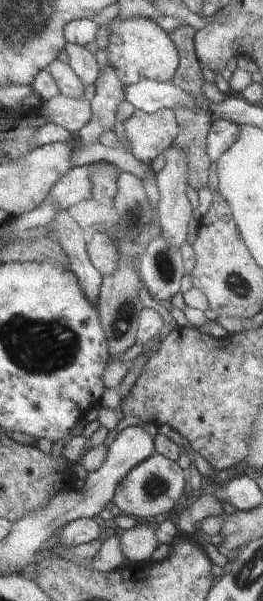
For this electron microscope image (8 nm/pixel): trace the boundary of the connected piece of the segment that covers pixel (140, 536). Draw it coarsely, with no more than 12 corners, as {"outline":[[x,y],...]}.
{"outline":[[135,525],[121,536],[131,564],[152,561],[159,547],[151,525]]}

